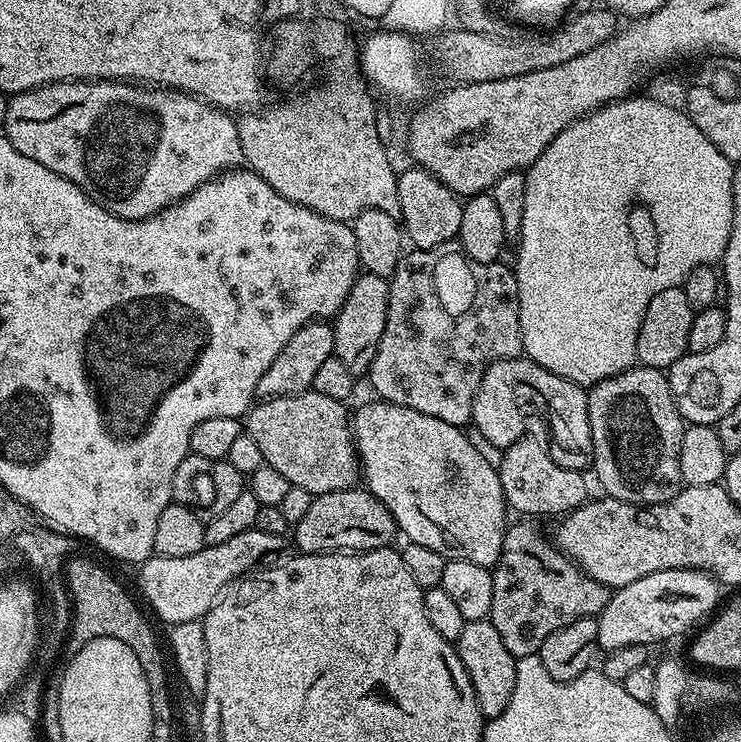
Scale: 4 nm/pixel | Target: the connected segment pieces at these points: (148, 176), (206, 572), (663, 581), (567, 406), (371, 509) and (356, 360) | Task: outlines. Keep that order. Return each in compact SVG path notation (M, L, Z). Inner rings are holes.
M63 80L60 84L43 84L40 88L31 88L29 92L15 93L8 100L8 109L2 118L2 124L4 124L3 135L19 152L26 154L26 158L34 158L34 162L42 162L46 170L54 170L54 174L62 174L62 178L74 182L74 186L78 186L94 203L102 205L110 214L123 220L145 220L158 214L162 209L184 200L198 186L219 177L221 172L235 169L243 161L242 142L238 142L238 126L236 120L228 116L231 115L225 109L215 108L213 104L208 104L205 100L167 86L160 86L152 91L136 82Z
M255 527L242 530L242 534L237 534L235 538L221 542L218 546L205 547L198 550L198 554L189 554L186 558L166 558L153 554L139 565L140 592L156 611L157 618L165 620L165 625L203 620L216 605L224 589L240 577L249 575L257 565L264 562L259 560L278 551L284 542L284 536L265 534Z
M697 568L646 574L646 578L638 578L638 582L630 582L630 586L615 589L609 595L608 604L596 620L598 645L605 653L610 653L626 646L651 646L672 640L687 628L695 629L717 607L720 591L722 588L716 577L699 572Z
M499 360L486 369L478 386L478 394L474 394L471 423L482 434L482 438L494 442L494 446L499 448L506 449L514 441L535 434L546 445L548 453L554 458L554 462L558 462L558 466L566 466L575 472L584 472L592 468L594 446L590 434L587 391L581 385L538 366L533 360Z
M363 487L334 490L333 493L324 493L321 496L313 496L310 502L310 510L294 525L296 532L297 553L313 556L323 552L369 552L375 548L387 548L393 543L392 539L398 536L398 529L390 510L374 498Z
M361 271L356 277L354 286L350 286L350 294L334 317L332 333L334 334L334 354L342 358L353 376L365 375L374 362L374 354L378 354L378 342L382 342L382 330L386 330L386 310L388 309L389 281L378 274Z

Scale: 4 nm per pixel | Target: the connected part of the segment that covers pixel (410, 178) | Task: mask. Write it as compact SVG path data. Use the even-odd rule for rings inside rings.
M411 166L396 177L398 182L399 219L402 231L410 241L413 249L442 248L451 245L460 235L462 226L462 210L464 205L461 197L450 189L434 174L419 166Z

